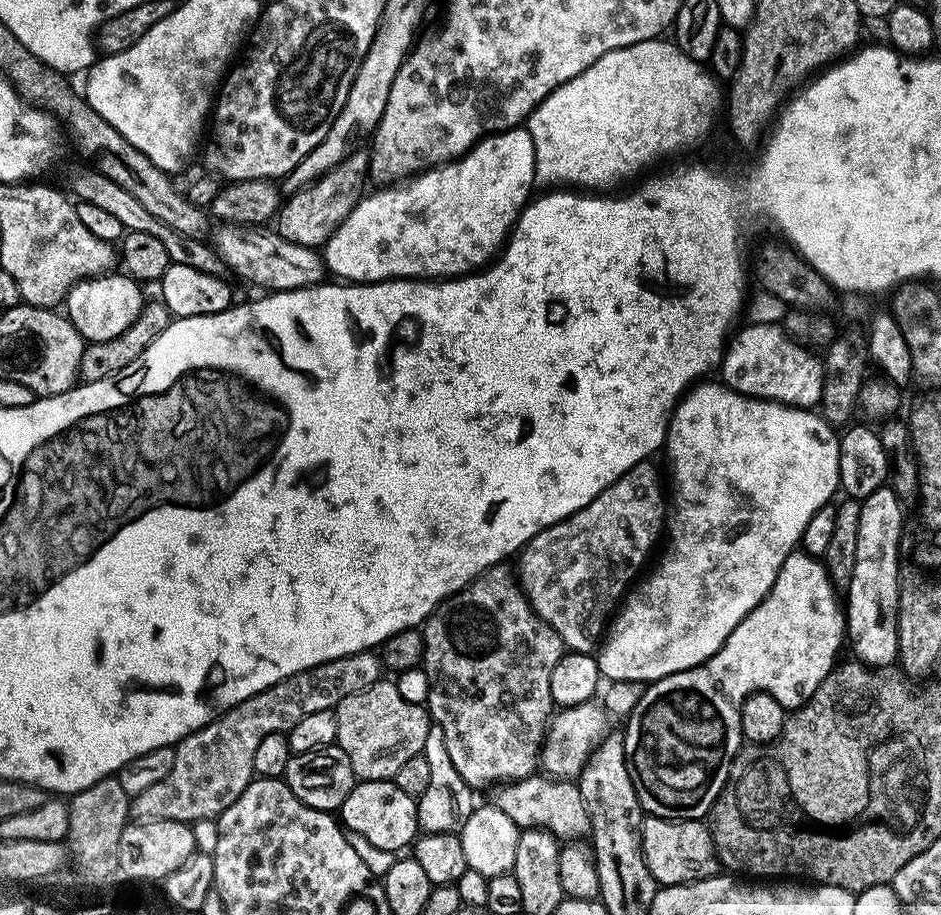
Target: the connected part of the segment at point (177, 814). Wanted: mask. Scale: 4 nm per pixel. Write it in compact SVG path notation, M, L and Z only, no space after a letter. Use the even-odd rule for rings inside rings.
M365 650L307 668L270 686L265 692L259 692L254 700L255 703L264 704L265 712L254 713L253 721L246 721L241 732L223 732L213 727L211 730L193 732L175 745L174 770L170 770L162 782L150 786L150 790L142 790L142 794L131 797L129 821L145 824L173 820L192 826L195 820L219 818L245 784L253 779L252 765L248 761L251 761L254 750L258 750L258 742L262 742L266 734L275 731L286 734L298 726L306 714L318 714L318 710L333 711L339 700L347 698L349 694L358 694L358 690L375 684L381 676L379 655L375 651ZM232 743L244 744L244 749L228 748L228 744ZM240 759L244 759L244 765L235 768L236 760Z

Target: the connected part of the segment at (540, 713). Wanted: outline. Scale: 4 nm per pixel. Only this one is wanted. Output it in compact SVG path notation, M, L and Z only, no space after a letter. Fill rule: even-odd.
M508 566L488 569L461 592L446 597L422 625L422 667L430 682L426 707L435 727L442 730L454 770L472 786L491 776L523 778L537 771L554 712L550 674L554 674L554 666L558 666L566 651L559 633L532 608L513 569L511 572L504 567Z

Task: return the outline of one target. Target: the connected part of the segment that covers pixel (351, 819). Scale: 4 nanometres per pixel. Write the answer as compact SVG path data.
M362 780L355 784L338 810L339 819L348 832L357 832L370 842L370 845L393 853L399 853L413 843L418 836L416 818L417 801L410 798L392 780Z

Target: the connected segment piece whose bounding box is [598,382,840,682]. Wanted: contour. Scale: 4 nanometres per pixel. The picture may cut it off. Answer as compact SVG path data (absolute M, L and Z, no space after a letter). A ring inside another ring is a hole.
M717 382L717 384L704 383L697 383L677 403L668 425L666 453L668 452L669 458L672 459L670 515L666 520L668 545L665 546L664 553L660 556L660 565L644 581L641 579L623 597L614 619L607 625L606 635L598 648L598 663L601 677L608 682L620 680L620 644L622 644L622 640L624 640L624 644L632 644L632 646L628 646L630 656L632 656L632 664L628 666L628 674L634 674L636 672L634 670L636 636L662 636L662 640L664 640L666 636L728 636L732 633L738 626L738 622L742 622L742 618L751 614L764 600L765 594L774 586L782 562L786 562L788 555L799 545L802 530L806 530L806 522L810 522L810 518L814 518L814 514L823 504L829 503L833 499L831 496L838 492L840 488L840 471L838 470L840 441L837 433L832 433L835 432L833 425L829 424L823 415L812 410L777 404L774 400L757 400L755 396L744 396L743 393L735 392L734 389L723 382Z

